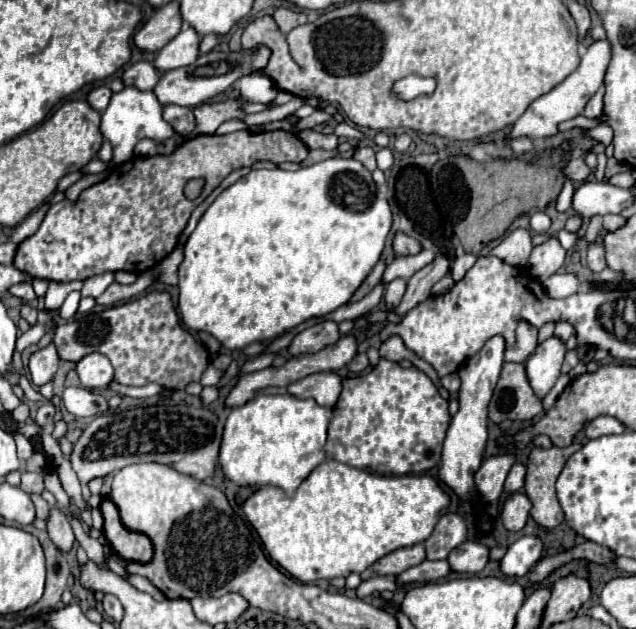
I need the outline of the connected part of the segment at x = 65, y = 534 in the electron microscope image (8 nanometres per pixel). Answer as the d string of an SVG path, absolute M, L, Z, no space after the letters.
M51 507L51 511L49 511L47 533L49 533L51 541L63 551L69 551L73 541L75 541L75 535L73 535L69 519L67 519L67 513L61 511L59 507Z

